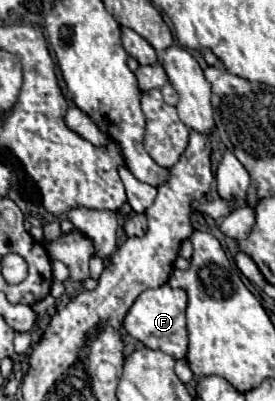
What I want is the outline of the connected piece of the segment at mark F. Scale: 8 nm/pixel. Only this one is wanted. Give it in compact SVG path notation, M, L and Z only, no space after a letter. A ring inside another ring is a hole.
M161 285L157 289L143 291L133 307L129 309L123 327L127 333L135 339L139 339L149 349L159 349L173 359L185 359L187 353L187 321L185 321L185 309L187 309L187 293L183 289L171 289L171 285Z

